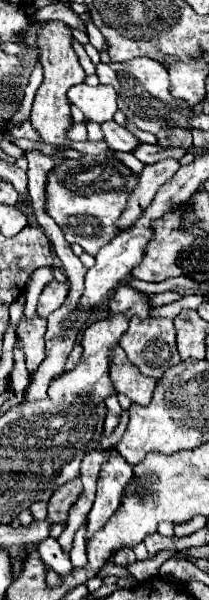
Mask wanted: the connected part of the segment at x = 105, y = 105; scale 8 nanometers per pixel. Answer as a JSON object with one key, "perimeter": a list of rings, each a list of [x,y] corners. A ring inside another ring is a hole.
{"perimeter":[[[80,83],[68,91],[68,97],[72,105],[76,105],[88,121],[104,123],[104,121],[110,121],[118,111],[116,91],[110,85],[88,87],[86,83]]]}

